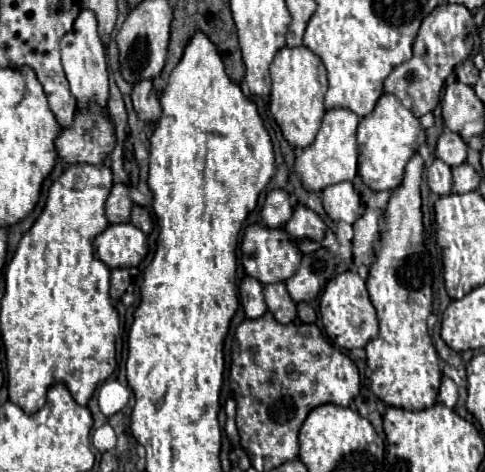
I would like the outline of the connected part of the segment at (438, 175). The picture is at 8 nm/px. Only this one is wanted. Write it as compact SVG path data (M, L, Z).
M434 159L434 163L426 171L426 177L428 177L428 187L432 189L432 193L436 193L436 195L450 195L452 173L450 173L450 167L444 161Z

